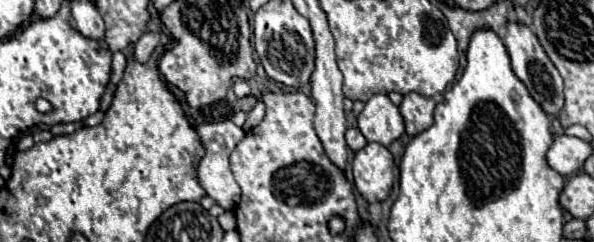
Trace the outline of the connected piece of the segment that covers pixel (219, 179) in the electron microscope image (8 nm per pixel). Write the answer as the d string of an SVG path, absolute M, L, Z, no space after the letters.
M230 119L220 121L220 123L206 123L198 127L198 137L206 149L206 155L202 157L200 165L198 165L198 181L204 187L206 195L210 195L220 207L224 209L234 209L234 205L238 205L238 197L240 197L240 189L238 183L234 181L234 175L230 173L230 165L228 165L228 157L230 151L234 149L234 145L238 141L242 141L244 131L240 127L236 127Z

